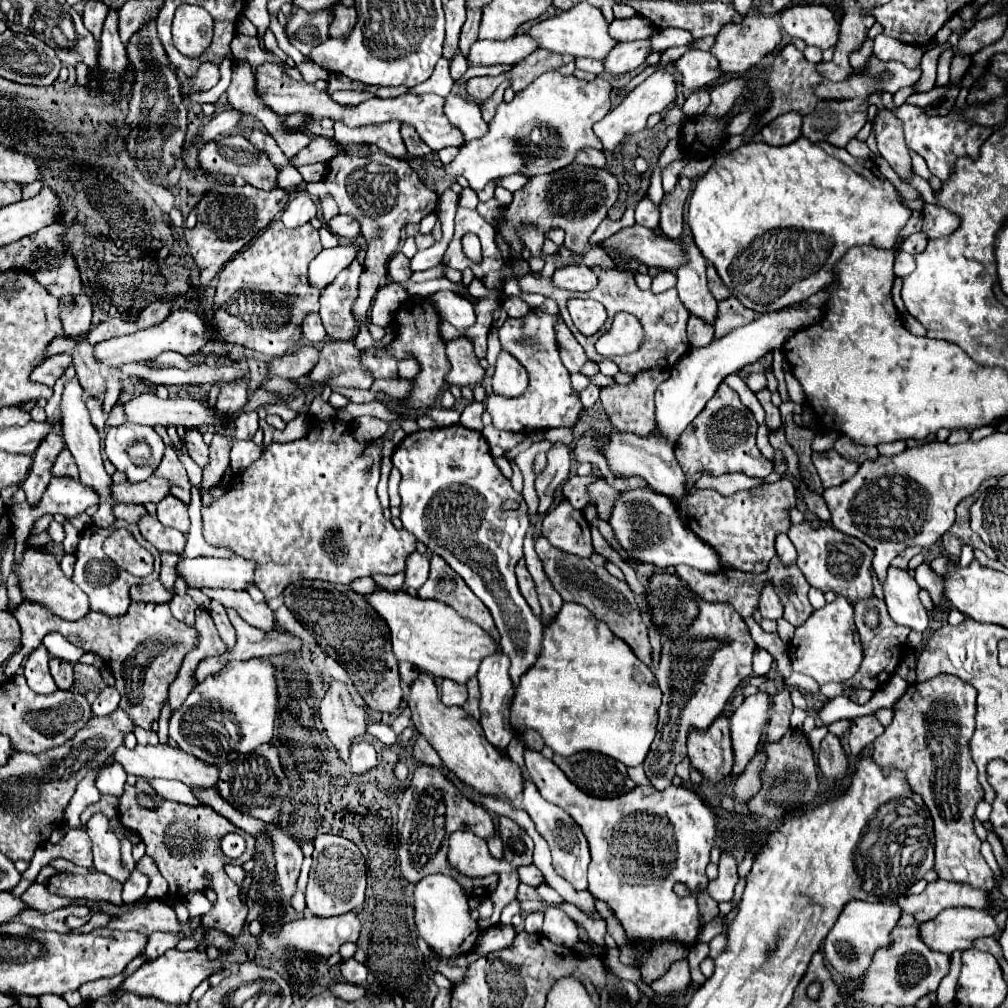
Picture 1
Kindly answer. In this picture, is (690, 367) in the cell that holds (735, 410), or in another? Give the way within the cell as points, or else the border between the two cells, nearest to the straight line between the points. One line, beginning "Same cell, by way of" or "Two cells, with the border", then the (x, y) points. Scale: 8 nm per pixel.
Two cells, with the border (691, 423), (692, 420), (696, 419), (696, 416), (700, 415), (700, 412), (704, 411), (708, 400), (715, 396), (716, 390), (724, 381)

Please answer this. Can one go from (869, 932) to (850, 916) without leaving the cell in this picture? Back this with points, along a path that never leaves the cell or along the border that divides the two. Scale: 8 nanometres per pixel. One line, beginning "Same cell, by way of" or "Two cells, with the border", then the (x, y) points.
Same cell, by way of (859, 927)

